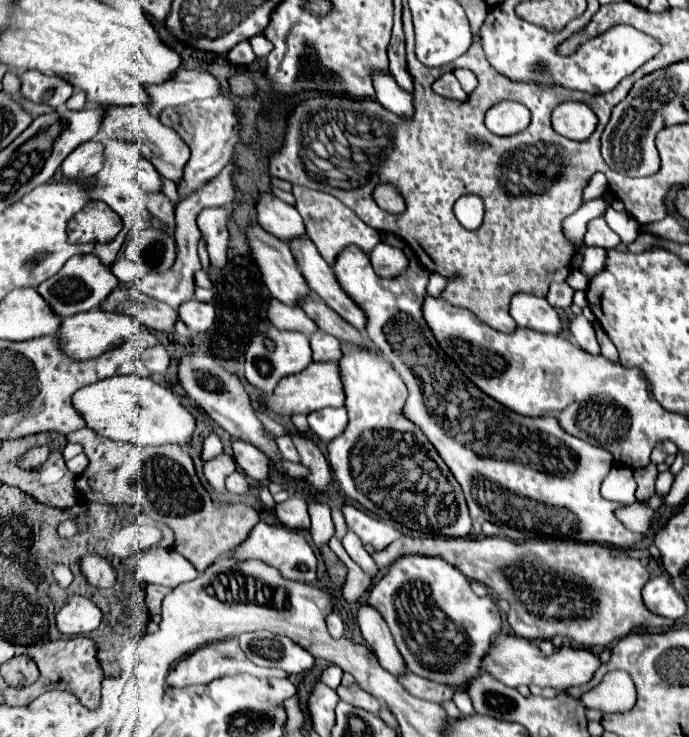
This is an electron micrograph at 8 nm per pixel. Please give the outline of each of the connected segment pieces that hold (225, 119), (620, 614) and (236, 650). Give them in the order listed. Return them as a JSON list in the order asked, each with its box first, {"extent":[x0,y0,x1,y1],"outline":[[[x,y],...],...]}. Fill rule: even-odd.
[{"extent":[159,96,239,202],"outline":[[[217,96],[217,98],[199,100],[199,102],[189,102],[177,108],[165,108],[165,112],[159,114],[159,120],[161,124],[173,128],[181,136],[181,140],[187,142],[187,146],[191,148],[191,158],[183,168],[181,182],[177,184],[177,194],[181,202],[189,194],[193,194],[197,188],[205,186],[211,178],[215,178],[229,164],[233,146],[239,142],[239,130],[237,130],[239,118],[233,112],[231,100]]]},{"extent":[373,536,673,648],"outline":[[[401,536],[389,548],[383,552],[373,554],[377,566],[385,570],[389,564],[393,564],[403,554],[425,554],[425,556],[439,556],[451,566],[455,566],[459,572],[463,572],[469,580],[481,582],[489,586],[493,592],[497,592],[501,598],[505,598],[511,604],[509,610],[509,624],[515,630],[519,638],[525,640],[549,640],[553,636],[569,636],[577,644],[585,648],[593,646],[609,646],[611,642],[621,640],[631,630],[637,627],[661,628],[661,626],[673,626],[673,620],[661,618],[657,614],[651,614],[643,600],[641,600],[641,588],[649,580],[649,572],[641,566],[639,560],[633,558],[611,558],[609,550],[601,544],[583,544],[567,540],[527,540],[527,542],[513,542],[499,536],[471,540],[471,538],[411,538]]]},{"extent":[167,638,289,688],"outline":[[[231,638],[227,642],[213,642],[207,644],[203,648],[199,648],[197,652],[193,652],[191,656],[183,658],[169,674],[167,674],[167,686],[171,688],[185,688],[185,686],[193,686],[193,684],[207,684],[215,678],[223,678],[223,676],[235,676],[235,674],[251,674],[255,678],[269,678],[269,676],[277,676],[277,678],[289,678],[287,672],[279,670],[279,668],[259,668],[255,666],[249,658],[243,656],[241,646],[239,646],[239,638]]]}]

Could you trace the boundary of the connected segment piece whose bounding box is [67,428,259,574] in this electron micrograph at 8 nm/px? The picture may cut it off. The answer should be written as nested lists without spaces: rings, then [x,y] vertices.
[[[79,428],[67,434],[70,443],[85,448],[89,466],[77,476],[75,490],[87,502],[109,506],[141,508],[151,520],[175,532],[175,550],[189,560],[201,574],[219,556],[225,556],[239,546],[259,522],[259,514],[243,504],[217,506],[209,492],[199,482],[191,456],[177,444],[173,446],[137,446],[113,442],[93,434],[89,428]]]

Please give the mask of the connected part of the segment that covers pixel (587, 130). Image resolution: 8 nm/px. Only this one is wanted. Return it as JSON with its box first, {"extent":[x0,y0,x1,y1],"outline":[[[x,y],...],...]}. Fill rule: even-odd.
{"extent":[553,102,597,140],"outline":[[[563,102],[553,110],[553,128],[571,140],[585,140],[593,134],[597,116],[587,104]]]}

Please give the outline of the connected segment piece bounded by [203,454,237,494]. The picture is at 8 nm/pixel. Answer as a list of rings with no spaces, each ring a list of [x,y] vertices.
[[[221,454],[221,456],[217,456],[215,460],[211,460],[211,462],[205,462],[205,468],[203,468],[203,474],[205,474],[205,478],[207,478],[207,482],[211,484],[211,488],[215,490],[215,492],[219,492],[219,494],[225,494],[225,478],[231,474],[231,472],[235,472],[235,462],[233,462],[233,458],[231,456],[227,456],[227,454]]]

